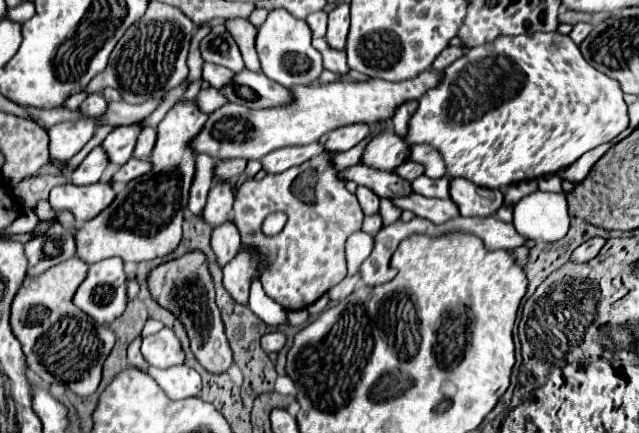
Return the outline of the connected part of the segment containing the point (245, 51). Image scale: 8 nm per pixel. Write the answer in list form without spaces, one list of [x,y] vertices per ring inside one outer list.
[[[233,18],[227,22],[227,30],[233,34],[241,54],[243,54],[243,60],[245,60],[245,68],[253,70],[253,72],[259,72],[261,66],[259,66],[259,56],[257,56],[257,50],[255,50],[255,36],[257,36],[257,28],[249,22],[249,20],[241,20],[241,18]]]

